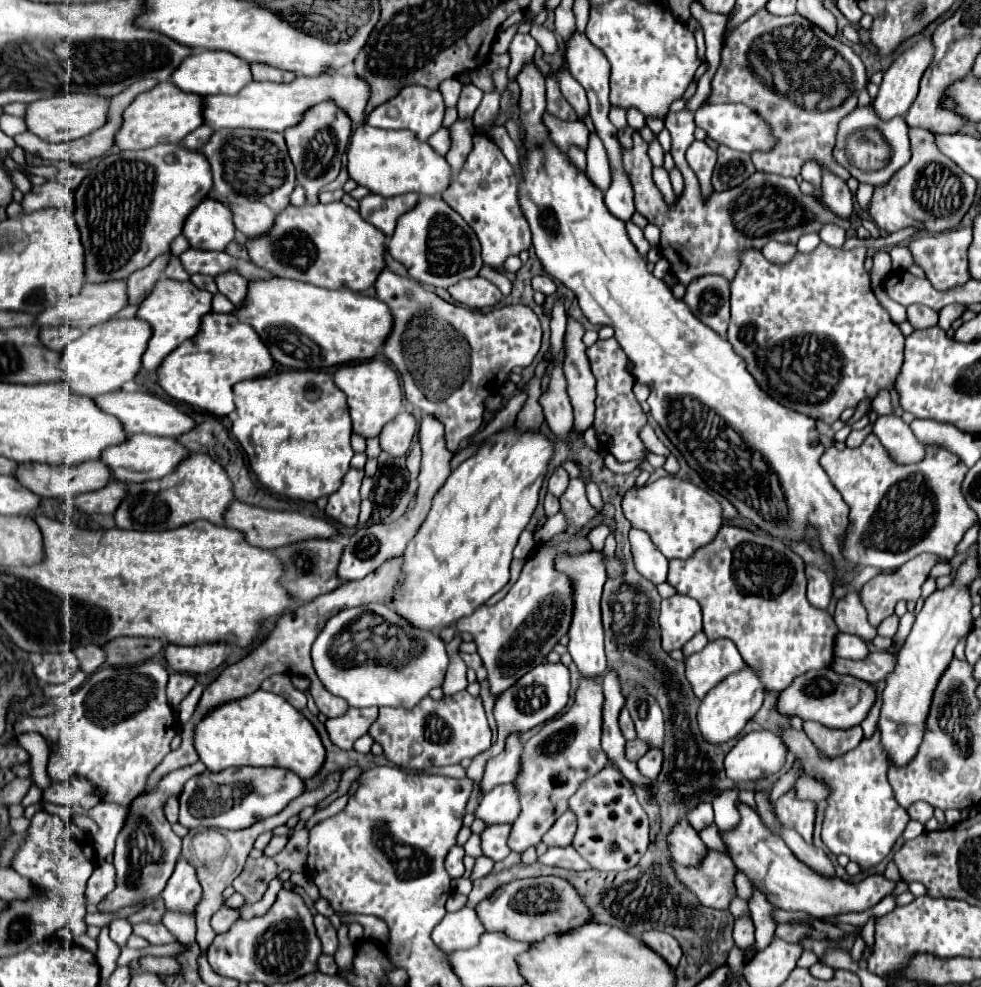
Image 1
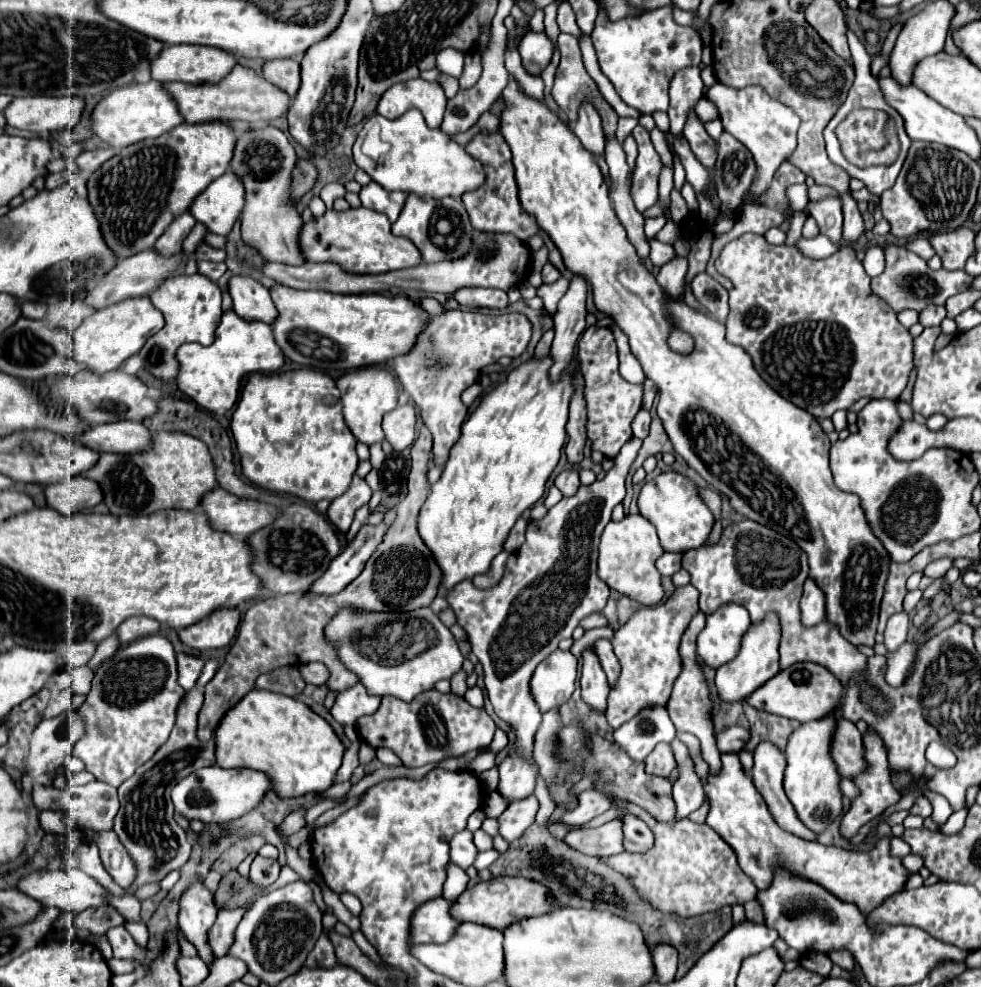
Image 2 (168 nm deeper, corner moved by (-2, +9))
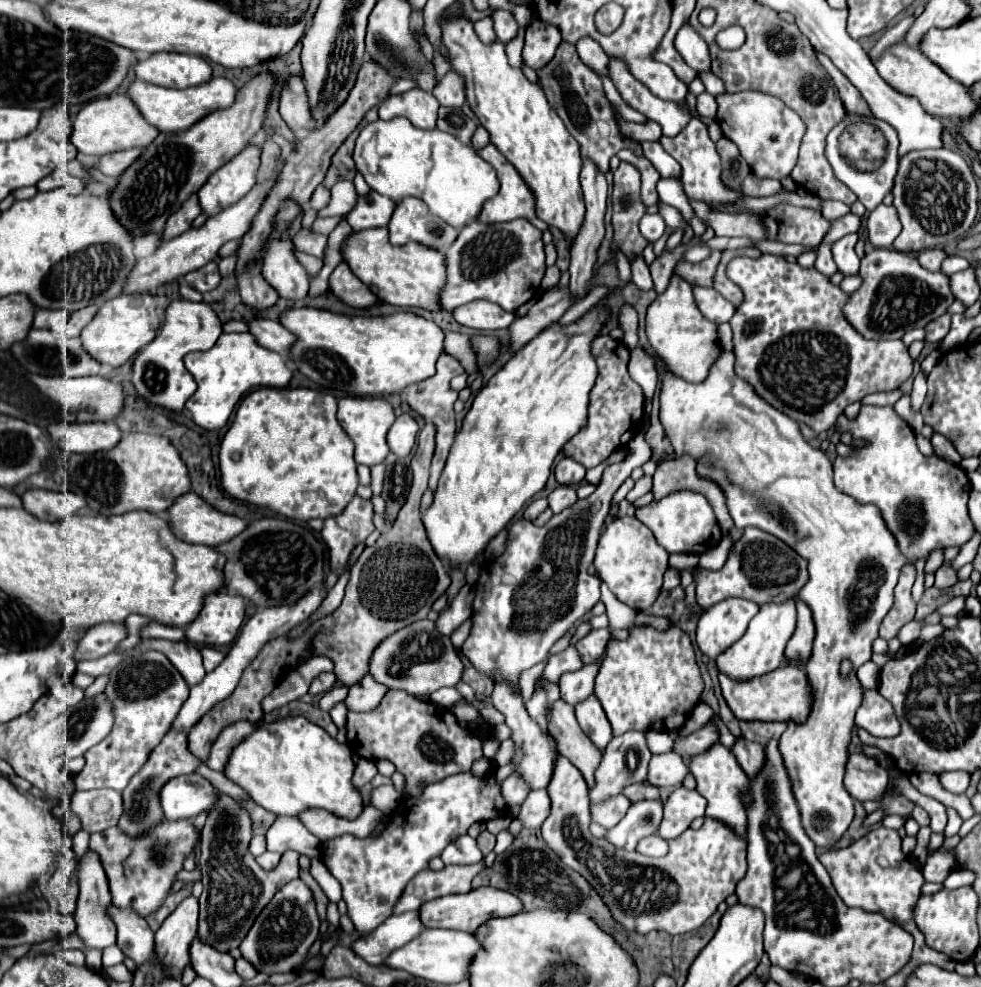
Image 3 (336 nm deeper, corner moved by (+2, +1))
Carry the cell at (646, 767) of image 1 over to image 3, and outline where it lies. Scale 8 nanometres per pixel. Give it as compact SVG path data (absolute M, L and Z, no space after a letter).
M678 753L652 755L646 781L654 787L676 787L682 783L688 767Z

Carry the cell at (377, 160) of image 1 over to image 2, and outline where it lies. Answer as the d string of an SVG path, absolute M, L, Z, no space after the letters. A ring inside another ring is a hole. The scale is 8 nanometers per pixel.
M410 109L408 113L404 113L402 117L394 121L382 115L372 115L364 123L354 143L354 161L362 171L366 171L386 191L406 191L406 193L414 193L420 197L432 197L432 199L442 199L442 197L460 199L464 193L478 189L486 181L482 163L470 157L464 151L464 147L452 141L442 129L430 129L422 113L418 113L418 109ZM376 125L380 127L382 141L390 143L390 151L382 155L378 161L366 157L360 151L360 145L366 133Z

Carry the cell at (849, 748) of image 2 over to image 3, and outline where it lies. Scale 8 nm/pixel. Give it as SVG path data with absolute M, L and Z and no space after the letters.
M860 753L848 755L844 787L854 799L858 801L878 799L884 793L886 785L888 785L886 769L882 769L874 759Z

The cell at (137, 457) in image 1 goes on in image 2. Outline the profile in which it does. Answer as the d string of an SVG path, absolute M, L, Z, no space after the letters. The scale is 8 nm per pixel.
M118 421L114 425L96 425L80 433L78 441L94 451L136 453L148 449L152 433L138 421Z

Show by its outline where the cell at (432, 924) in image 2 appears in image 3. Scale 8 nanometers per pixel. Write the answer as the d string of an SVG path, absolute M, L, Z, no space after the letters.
M406 911L400 915L392 915L384 921L382 927L378 927L370 937L356 939L352 943L354 953L360 953L362 959L366 959L370 965L382 965L388 955L416 939L426 927L420 921L418 911Z

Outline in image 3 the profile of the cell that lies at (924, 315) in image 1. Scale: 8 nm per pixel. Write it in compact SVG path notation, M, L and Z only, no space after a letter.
M934 319L928 323L928 335L926 335L926 341L928 343L938 343L946 337L950 329L950 319Z

